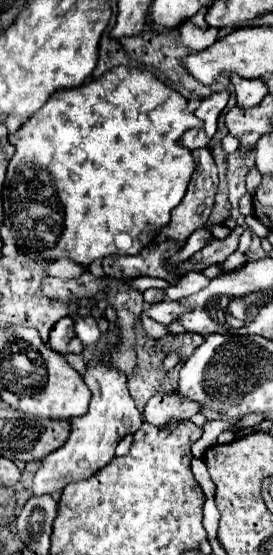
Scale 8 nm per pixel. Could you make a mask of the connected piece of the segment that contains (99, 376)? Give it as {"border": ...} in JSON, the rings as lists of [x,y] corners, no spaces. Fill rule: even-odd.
{"border":[[[94,360],[88,364],[84,382],[92,390],[90,408],[84,416],[72,420],[72,436],[66,440],[66,444],[42,460],[40,468],[34,474],[32,496],[50,494],[58,498],[68,484],[90,480],[114,458],[118,442],[126,434],[134,434],[142,424],[142,414],[138,412],[126,388],[126,374],[104,366],[102,360]]]}

